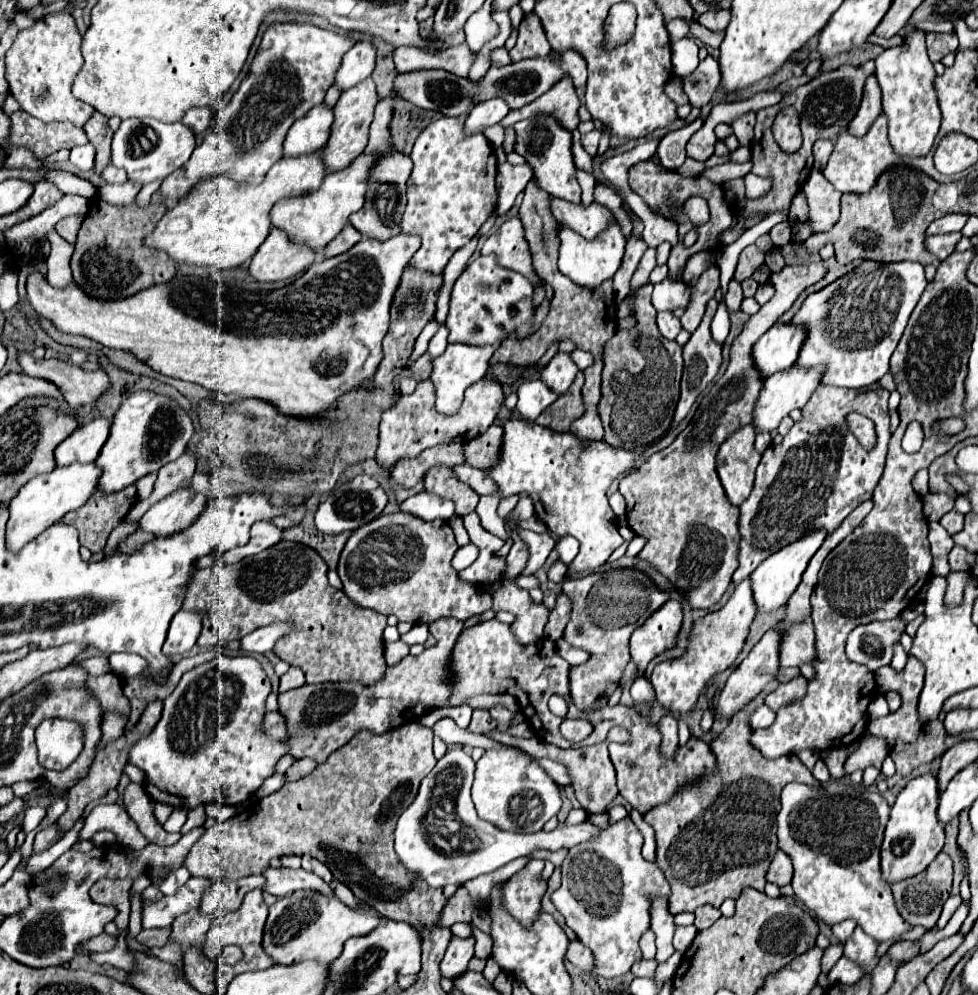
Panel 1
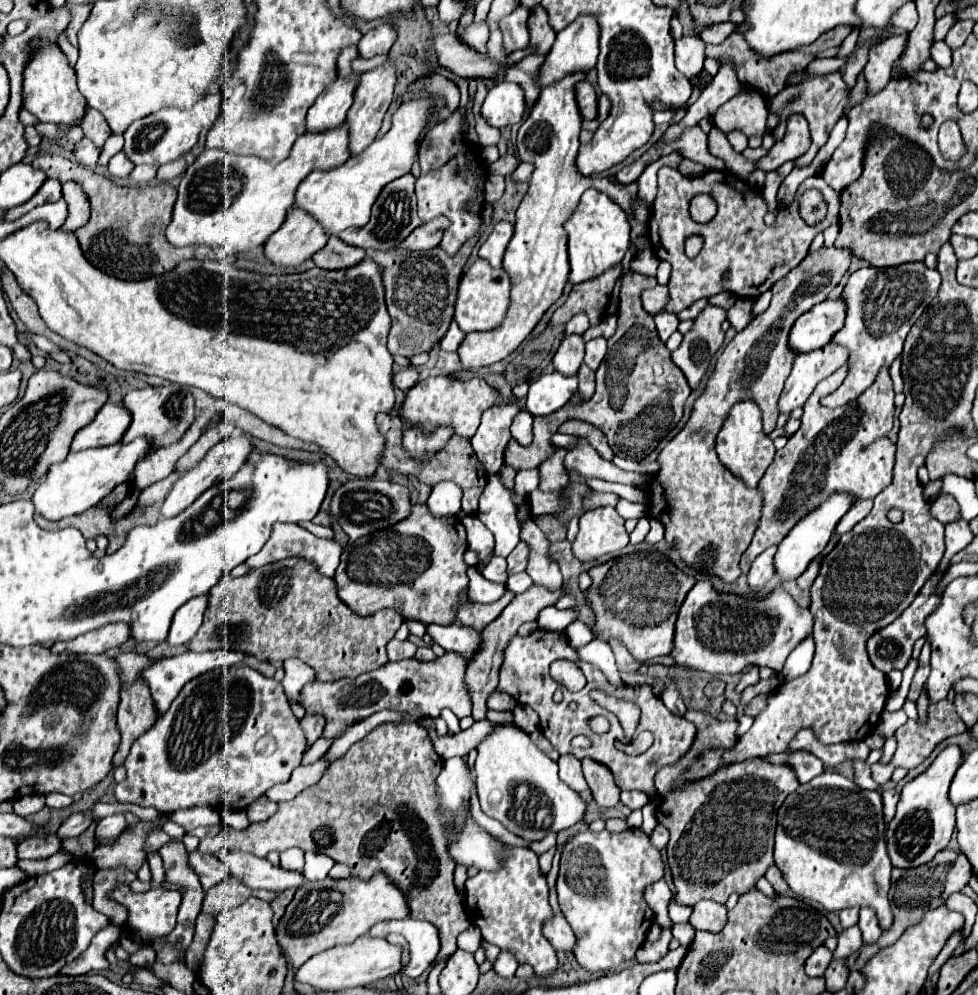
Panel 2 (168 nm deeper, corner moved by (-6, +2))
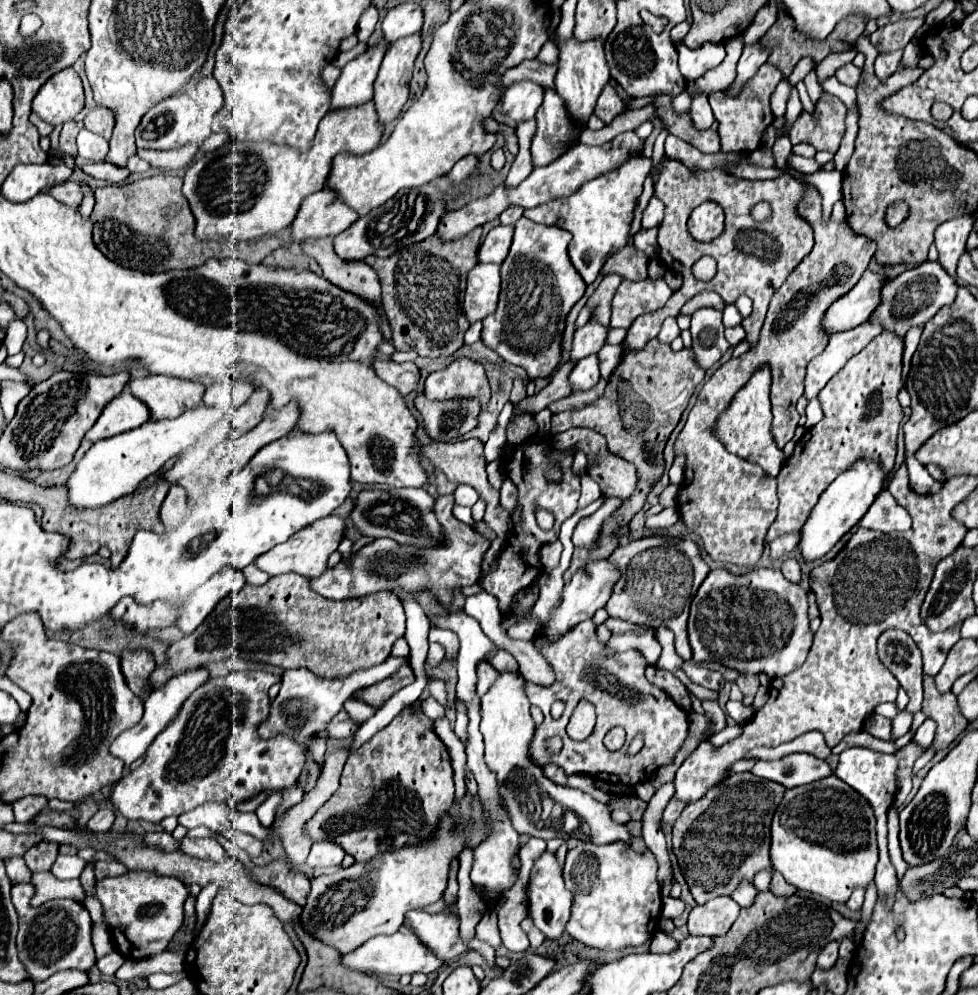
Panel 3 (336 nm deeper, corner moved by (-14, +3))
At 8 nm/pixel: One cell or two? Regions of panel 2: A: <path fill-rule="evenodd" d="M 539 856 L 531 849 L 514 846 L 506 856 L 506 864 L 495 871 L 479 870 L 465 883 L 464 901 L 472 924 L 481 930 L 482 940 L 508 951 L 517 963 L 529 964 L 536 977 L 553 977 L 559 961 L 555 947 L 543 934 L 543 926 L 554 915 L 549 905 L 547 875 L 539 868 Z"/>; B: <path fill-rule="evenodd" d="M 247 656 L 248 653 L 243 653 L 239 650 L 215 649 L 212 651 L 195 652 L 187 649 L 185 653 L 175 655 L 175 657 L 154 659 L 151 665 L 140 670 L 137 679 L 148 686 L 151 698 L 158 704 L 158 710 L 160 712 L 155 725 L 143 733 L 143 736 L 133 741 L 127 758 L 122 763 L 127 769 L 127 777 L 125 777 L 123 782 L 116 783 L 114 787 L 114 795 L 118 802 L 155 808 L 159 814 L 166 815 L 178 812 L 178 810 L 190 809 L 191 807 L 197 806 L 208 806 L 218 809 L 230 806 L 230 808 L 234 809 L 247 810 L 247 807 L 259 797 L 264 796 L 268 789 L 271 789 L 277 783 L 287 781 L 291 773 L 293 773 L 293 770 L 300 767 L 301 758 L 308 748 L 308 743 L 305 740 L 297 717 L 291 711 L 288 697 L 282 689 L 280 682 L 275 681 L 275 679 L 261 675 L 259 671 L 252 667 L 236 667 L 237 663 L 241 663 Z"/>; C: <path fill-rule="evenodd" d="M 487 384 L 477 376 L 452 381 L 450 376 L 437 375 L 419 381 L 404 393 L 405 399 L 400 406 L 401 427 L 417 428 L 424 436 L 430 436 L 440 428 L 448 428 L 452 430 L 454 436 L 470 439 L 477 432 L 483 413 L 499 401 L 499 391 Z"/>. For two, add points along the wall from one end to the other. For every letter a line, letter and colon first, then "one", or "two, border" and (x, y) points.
A: one
B: two, border (235, 666), (214, 668), (191, 678), (178, 691), (174, 699), (159, 716)
C: one

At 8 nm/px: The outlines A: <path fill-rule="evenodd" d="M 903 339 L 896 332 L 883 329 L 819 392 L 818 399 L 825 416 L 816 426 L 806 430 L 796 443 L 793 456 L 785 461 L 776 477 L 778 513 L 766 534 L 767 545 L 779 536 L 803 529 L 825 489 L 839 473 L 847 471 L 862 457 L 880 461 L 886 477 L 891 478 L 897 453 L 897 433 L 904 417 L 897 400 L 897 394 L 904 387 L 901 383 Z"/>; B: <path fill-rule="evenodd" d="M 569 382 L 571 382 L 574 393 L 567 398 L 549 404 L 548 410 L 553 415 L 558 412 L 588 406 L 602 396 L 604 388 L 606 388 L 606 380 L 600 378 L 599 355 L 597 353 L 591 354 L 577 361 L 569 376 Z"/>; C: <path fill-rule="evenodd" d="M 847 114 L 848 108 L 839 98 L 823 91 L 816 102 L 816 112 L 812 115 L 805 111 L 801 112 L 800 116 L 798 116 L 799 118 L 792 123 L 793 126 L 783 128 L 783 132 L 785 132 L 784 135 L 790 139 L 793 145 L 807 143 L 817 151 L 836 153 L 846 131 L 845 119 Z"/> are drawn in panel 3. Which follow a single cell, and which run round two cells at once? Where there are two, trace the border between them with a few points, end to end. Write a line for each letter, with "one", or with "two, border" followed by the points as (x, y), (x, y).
A: one
B: two, border (600, 378), (587, 389), (574, 391)
C: one

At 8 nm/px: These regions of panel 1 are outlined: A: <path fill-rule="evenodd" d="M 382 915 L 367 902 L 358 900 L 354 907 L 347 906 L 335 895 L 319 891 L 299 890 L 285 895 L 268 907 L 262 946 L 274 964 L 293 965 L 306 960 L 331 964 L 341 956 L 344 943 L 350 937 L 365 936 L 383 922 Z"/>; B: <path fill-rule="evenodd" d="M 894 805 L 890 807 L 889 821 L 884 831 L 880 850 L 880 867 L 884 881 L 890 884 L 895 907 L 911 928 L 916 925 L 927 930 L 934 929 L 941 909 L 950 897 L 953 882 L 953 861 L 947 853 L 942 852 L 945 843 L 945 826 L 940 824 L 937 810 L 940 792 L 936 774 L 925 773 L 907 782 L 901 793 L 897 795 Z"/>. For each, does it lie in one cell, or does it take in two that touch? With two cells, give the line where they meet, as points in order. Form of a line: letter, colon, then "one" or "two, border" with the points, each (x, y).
A: one
B: two, border (941, 852), (923, 870), (890, 884)

